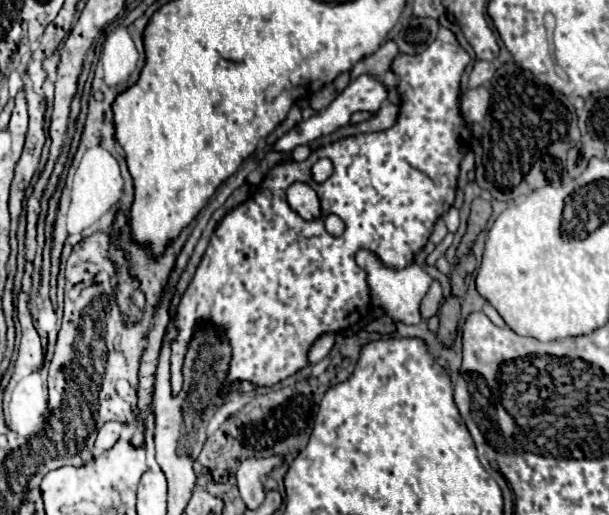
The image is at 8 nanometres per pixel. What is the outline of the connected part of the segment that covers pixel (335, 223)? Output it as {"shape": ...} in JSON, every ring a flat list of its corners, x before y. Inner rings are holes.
{"shape":[[334,214,328,215,324,220,324,224,326,230,334,236,342,235,345,229,344,222]]}

